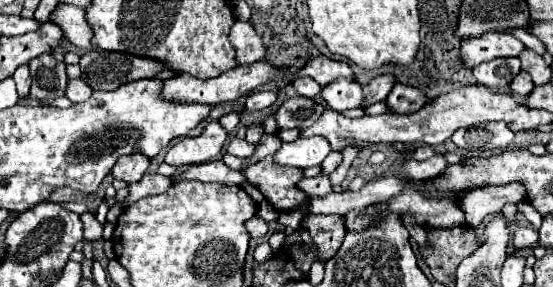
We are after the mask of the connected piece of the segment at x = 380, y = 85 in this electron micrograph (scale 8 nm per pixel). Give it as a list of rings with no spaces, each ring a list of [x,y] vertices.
[[[391,73],[377,75],[369,85],[363,87],[363,93],[365,93],[365,107],[371,105],[371,103],[377,103],[377,101],[387,99],[389,91],[393,89],[393,85],[395,85],[395,77],[393,77]]]

